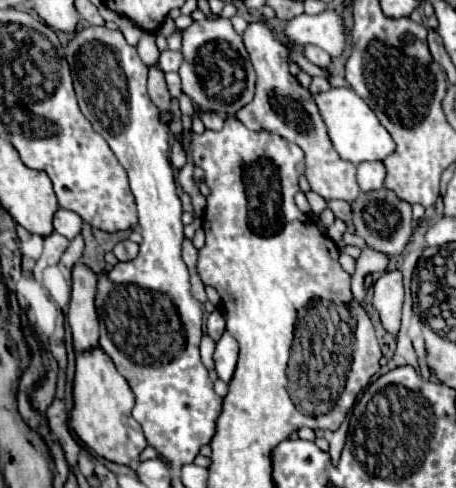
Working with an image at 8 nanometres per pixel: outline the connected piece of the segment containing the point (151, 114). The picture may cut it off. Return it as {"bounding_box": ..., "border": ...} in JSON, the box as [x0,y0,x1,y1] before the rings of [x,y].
{"bounding_box":[66,26,222,470],"border":[[[86,26],[82,28],[80,32],[74,34],[74,38],[68,42],[66,46],[66,60],[70,64],[70,70],[72,70],[72,78],[74,78],[74,90],[76,90],[76,96],[78,96],[78,104],[80,104],[80,110],[82,114],[90,120],[90,124],[94,126],[94,130],[108,142],[110,150],[116,154],[118,162],[124,166],[124,170],[128,172],[128,180],[130,180],[130,188],[132,188],[132,194],[134,198],[138,200],[138,218],[140,218],[140,232],[144,236],[144,242],[140,244],[140,254],[130,260],[130,262],[118,262],[110,272],[106,274],[100,274],[98,276],[98,290],[96,290],[96,312],[98,312],[98,320],[100,320],[100,348],[112,358],[112,362],[116,364],[116,370],[128,380],[134,396],[136,396],[136,406],[132,410],[132,416],[138,420],[138,424],[142,426],[144,430],[144,436],[148,440],[150,446],[154,446],[158,450],[158,454],[162,458],[166,458],[166,462],[172,466],[172,470],[180,470],[182,464],[190,464],[198,452],[200,452],[200,446],[204,444],[210,444],[210,438],[214,436],[214,426],[216,426],[216,418],[220,414],[220,408],[222,408],[222,398],[214,392],[212,388],[212,380],[208,376],[208,370],[204,368],[202,360],[200,360],[200,338],[202,338],[202,304],[192,296],[190,292],[190,274],[188,274],[188,268],[182,260],[182,240],[184,240],[184,234],[182,234],[182,206],[180,206],[180,198],[176,194],[176,182],[174,182],[174,170],[172,170],[172,164],[168,160],[168,152],[170,152],[170,146],[168,146],[168,124],[160,120],[160,110],[152,104],[148,92],[146,92],[146,74],[148,74],[148,68],[142,64],[142,60],[138,58],[138,52],[136,48],[132,48],[126,40],[124,40],[124,34],[118,32],[118,30],[108,30],[106,26]]]}

